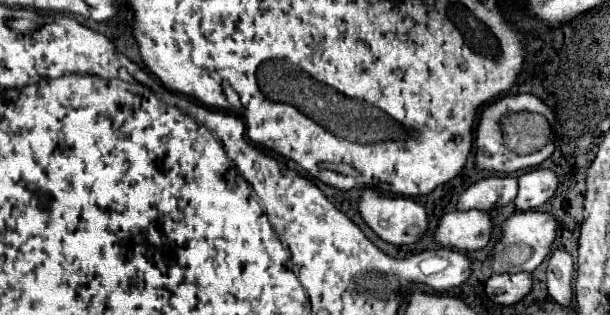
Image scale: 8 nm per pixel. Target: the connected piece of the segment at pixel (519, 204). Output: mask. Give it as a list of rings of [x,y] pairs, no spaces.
[[[534,169],[518,177],[518,193],[514,205],[518,211],[532,211],[544,205],[558,187],[556,173],[550,169]]]

